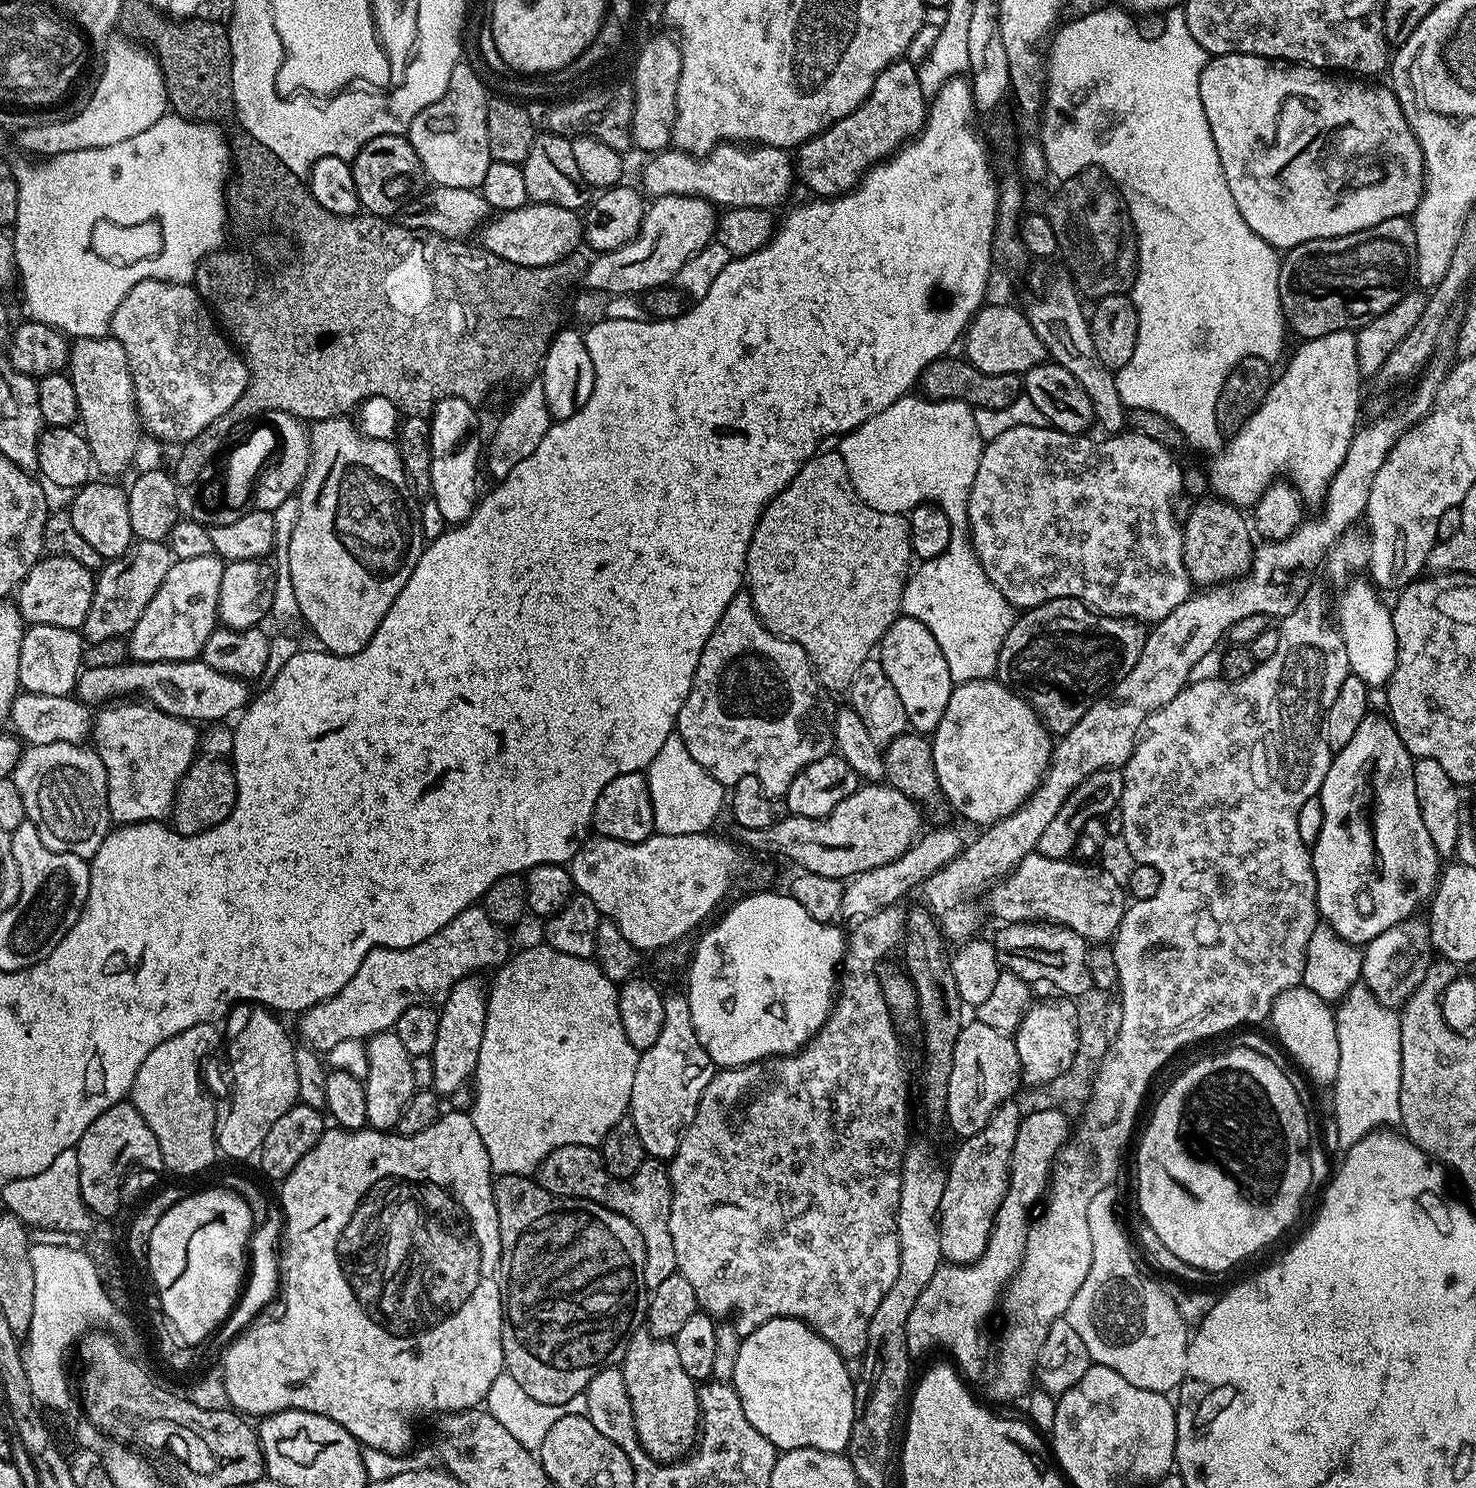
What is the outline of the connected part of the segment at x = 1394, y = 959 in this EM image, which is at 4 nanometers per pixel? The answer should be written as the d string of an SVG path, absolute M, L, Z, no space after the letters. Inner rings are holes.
M1409 918L1398 926L1390 926L1363 949L1359 979L1387 1008L1399 1009L1422 986L1428 969L1434 963L1430 926L1427 919ZM1433 956L1433 957L1432 957Z

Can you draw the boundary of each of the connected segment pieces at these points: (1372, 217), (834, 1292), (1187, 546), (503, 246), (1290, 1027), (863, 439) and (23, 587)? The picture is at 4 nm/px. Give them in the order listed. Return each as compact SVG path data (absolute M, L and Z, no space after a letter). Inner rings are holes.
M1237 52L1211 57L1200 75L1202 110L1206 110L1206 122L1210 122L1210 134L1214 138L1218 158L1224 167L1226 186L1230 186L1234 206L1238 206L1238 214L1246 218L1246 226L1250 226L1254 234L1258 234L1267 244L1271 244L1277 250L1287 250L1311 240L1354 234L1358 230L1378 226L1390 218L1411 217L1424 192L1424 155L1406 122L1396 93L1388 86L1375 88L1372 85L1375 83L1372 82L1361 82L1356 78L1335 80L1332 76L1335 75L1318 68L1310 68L1306 64L1270 60L1266 56L1251 56Z
M899 903L892 904L872 917L857 919L851 926L853 926L852 932L850 928L850 933L846 938L844 962L838 973L838 995L835 997L832 1012L828 1016L824 1027L800 1051L794 1052L790 1056L765 1058L759 1060L757 1064L744 1064L741 1068L726 1068L717 1071L713 1075L712 1081L706 1086L706 1090L698 1102L696 1116L691 1124L688 1125L688 1129L686 1129L683 1136L680 1137L678 1150L668 1164L668 1176L672 1180L672 1209L666 1213L666 1223L670 1226L670 1238L674 1242L674 1254L676 1255L678 1272L690 1282L691 1286L694 1286L694 1293L699 1307L707 1312L709 1316L713 1318L727 1318L736 1327L741 1337L748 1336L754 1330L758 1330L758 1326L762 1326L779 1316L789 1316L795 1320L804 1320L820 1336L826 1338L826 1342L830 1342L830 1346L834 1346L834 1350L838 1350L841 1356L845 1358L857 1356L857 1358L860 1358L863 1357L868 1345L870 1318L874 1318L874 1310L878 1310L882 1298L886 1298L890 1286L894 1286L894 1278L898 1278L898 1262L900 1261L900 1247L898 1246L898 1234L896 1233L896 1215L898 1214L898 1202L900 1201L900 1173L904 1166L904 1153L908 1151L910 1143L910 1137L908 1137L908 1068L904 1065L904 1048L900 1045L900 1032L893 1024L889 1024L890 1019L893 1018L892 1009L888 1008L886 1004L886 998L880 985L882 976L881 973L876 973L876 967L887 958L888 952L894 951L895 948L897 951L901 947L902 941L906 936L906 912Z
M1204 498L1192 505L1194 506L1192 513L1188 516L1188 521L1183 521L1182 524L1184 561L1186 562L1189 581L1196 586L1215 586L1227 584L1229 580L1239 580L1252 564L1254 551L1254 532L1249 521L1247 519L1244 521L1244 516L1240 513L1243 511L1237 505L1219 498Z
M531 202L518 210L506 211L491 217L478 232L479 245L504 261L518 266L548 266L560 263L573 255L580 244L579 213L568 207L554 206L552 203Z
M1299 984L1284 990L1275 999L1269 1021L1281 1044L1304 1067L1307 1076L1316 1084L1333 1085L1338 1074L1340 1050L1335 1011L1331 1005L1308 987Z
M909 394L894 402L894 406L886 406L882 414L874 414L851 432L845 432L838 440L838 451L854 490L862 498L868 498L873 492L876 495L876 500L871 501L874 510L908 514L920 504L931 502L946 514L946 518L950 518L950 546L946 546L942 554L915 565L914 571L904 581L900 611L922 622L922 626L934 634L934 642L938 642L938 646L942 646L942 654L946 654L946 666L950 666L953 685L995 677L1002 642L1006 642L1006 634L1010 634L1010 626L1014 626L1018 615L1017 609L998 590L998 586L986 578L986 570L982 570L968 535L970 490L974 486L974 474L978 474L978 462L985 446L985 441L980 440L975 415L977 413L972 405L964 400L930 400L923 394Z
M48 554L32 567L30 574L26 574L14 593L14 603L25 625L41 624L80 630L86 622L95 589L94 574L86 566L82 566L82 562Z

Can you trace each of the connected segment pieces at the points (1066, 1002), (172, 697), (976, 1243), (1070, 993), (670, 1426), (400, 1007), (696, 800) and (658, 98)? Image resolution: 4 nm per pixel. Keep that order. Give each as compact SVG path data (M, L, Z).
M1071 999L1044 1000L1029 1007L1021 1024L1014 1031L1016 1049L1020 1059L1020 1075L1025 1085L1043 1086L1058 1078L1074 1062L1078 1050L1078 1022L1076 1005Z
M202 658L195 660L159 660L158 662L123 662L112 666L85 667L81 671L74 689L75 695L83 704L99 706L117 698L143 698L152 704L156 704L160 710L166 710L168 714L174 714L183 720L193 722L224 722L227 716L235 717L249 703L249 681L239 680L236 676L222 674L222 670L214 670L214 666L206 666Z
M1016 1102L1000 1104L992 1112L992 1117L978 1130L978 1134L961 1139L960 1149L952 1156L952 1165L947 1165L938 1217L938 1242L940 1255L950 1264L972 1264L985 1251L992 1223L1008 1193L1008 1169L1012 1166L1012 1151L1016 1137L1022 1132L1020 1105Z
M1047 922L1009 924L1001 929L998 948L1004 955L1002 964L1007 971L1027 982L1045 980L1060 991L1057 993L1068 998L1081 996L1093 988L1089 968L1090 944L1074 930Z
M647 1330L633 1331L622 1349L626 1394L630 1394L632 1421L640 1444L655 1460L682 1460L692 1451L700 1426L697 1381L682 1370L675 1339L654 1337Z
M473 906L462 910L454 922L442 926L438 934L426 938L426 942L418 942L418 946L409 948L375 948L358 966L358 974L342 986L340 993L334 998L318 1002L313 1008L308 1008L299 1017L300 1036L307 1047L317 1053L326 1054L338 1042L351 1040L367 1041L369 1036L379 1032L395 1029L399 1016L408 1007L416 1005L436 1006L447 996L448 991L465 976L483 973L483 968L499 969L500 965L509 959L507 931L496 924L483 906Z
M673 734L662 742L662 750L654 754L654 762L646 769L650 800L654 806L654 829L661 836L698 834L707 832L713 826L720 807L726 804L725 785L719 784L701 764L690 758L686 742L679 734Z
M654 34L652 44L639 52L642 59L638 61L639 97L636 119L632 121L632 144L640 147L644 154L665 151L672 144L672 127L676 117L676 91L678 78L682 74L682 54L675 35L662 36Z

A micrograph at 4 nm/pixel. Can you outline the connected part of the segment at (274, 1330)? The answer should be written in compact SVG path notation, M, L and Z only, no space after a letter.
M445 1111L437 1116L436 1121L426 1130L422 1130L413 1136L401 1136L388 1130L377 1130L371 1126L359 1128L357 1132L350 1132L347 1128L339 1126L329 1127L321 1134L320 1141L312 1147L311 1151L305 1154L302 1162L298 1162L298 1166L294 1166L294 1170L290 1170L290 1174L284 1177L279 1185L279 1188L281 1188L280 1199L278 1199L278 1204L283 1209L282 1255L279 1257L279 1262L282 1298L284 1296L284 1313L277 1320L270 1321L269 1324L257 1323L255 1326L249 1327L241 1332L227 1348L223 1349L224 1364L222 1363L222 1371L224 1373L226 1394L228 1395L229 1405L235 1411L248 1418L253 1418L252 1416L256 1416L255 1418L272 1416L275 1412L285 1412L291 1408L303 1412L322 1414L326 1418L338 1422L338 1426L342 1426L365 1449L373 1448L376 1452L404 1452L412 1444L412 1435L416 1432L416 1420L422 1419L423 1416L432 1416L435 1412L438 1412L437 1414L464 1412L485 1403L490 1386L504 1372L504 1355L502 1354L504 1307L500 1301L500 1278L498 1275L500 1266L500 1227L498 1226L496 1199L492 1193L494 1173L490 1158L486 1154L486 1146L482 1146L482 1138L478 1138L478 1130L474 1126L471 1115L467 1111L447 1112Z

